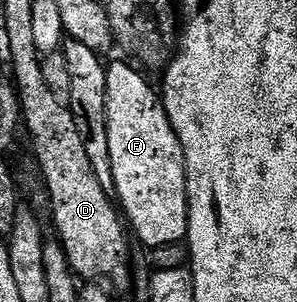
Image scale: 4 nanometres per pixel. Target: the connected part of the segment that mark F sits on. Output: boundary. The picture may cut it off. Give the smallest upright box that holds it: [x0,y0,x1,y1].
[106,61,190,245]

